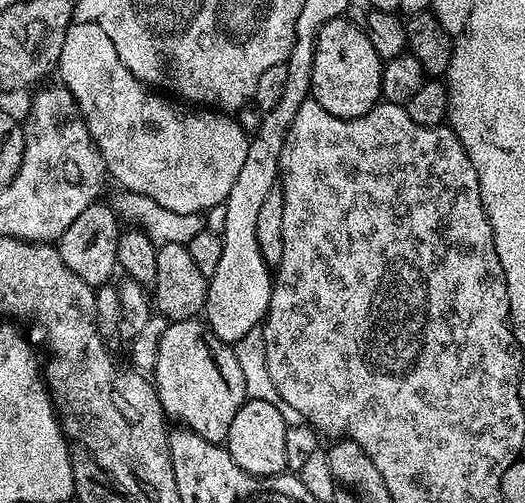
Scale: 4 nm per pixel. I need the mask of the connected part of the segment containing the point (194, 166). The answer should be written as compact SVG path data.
M74 20L66 27L64 33L61 35L60 45L58 47L56 74L62 77L59 78L61 85L67 86L72 92L79 112L86 119L86 127L90 133L90 138L104 156L107 175L113 181L115 178L122 185L120 187L123 191L139 193L140 196L148 196L149 199L156 201L161 207L178 213L198 213L205 215L208 210L225 203L228 192L232 192L232 184L236 184L236 176L240 173L241 166L244 165L244 159L248 156L248 144L250 143L248 135L240 128L237 117L209 108L191 108L189 105L179 104L177 101L171 100L169 97L163 96L161 93L148 88L146 83L141 82L136 76L132 76L132 72L128 72L128 68L124 68L120 56L116 56L116 48L112 44L112 40L108 40L108 32L104 32L104 28L100 28L100 24L96 24L95 22Z

